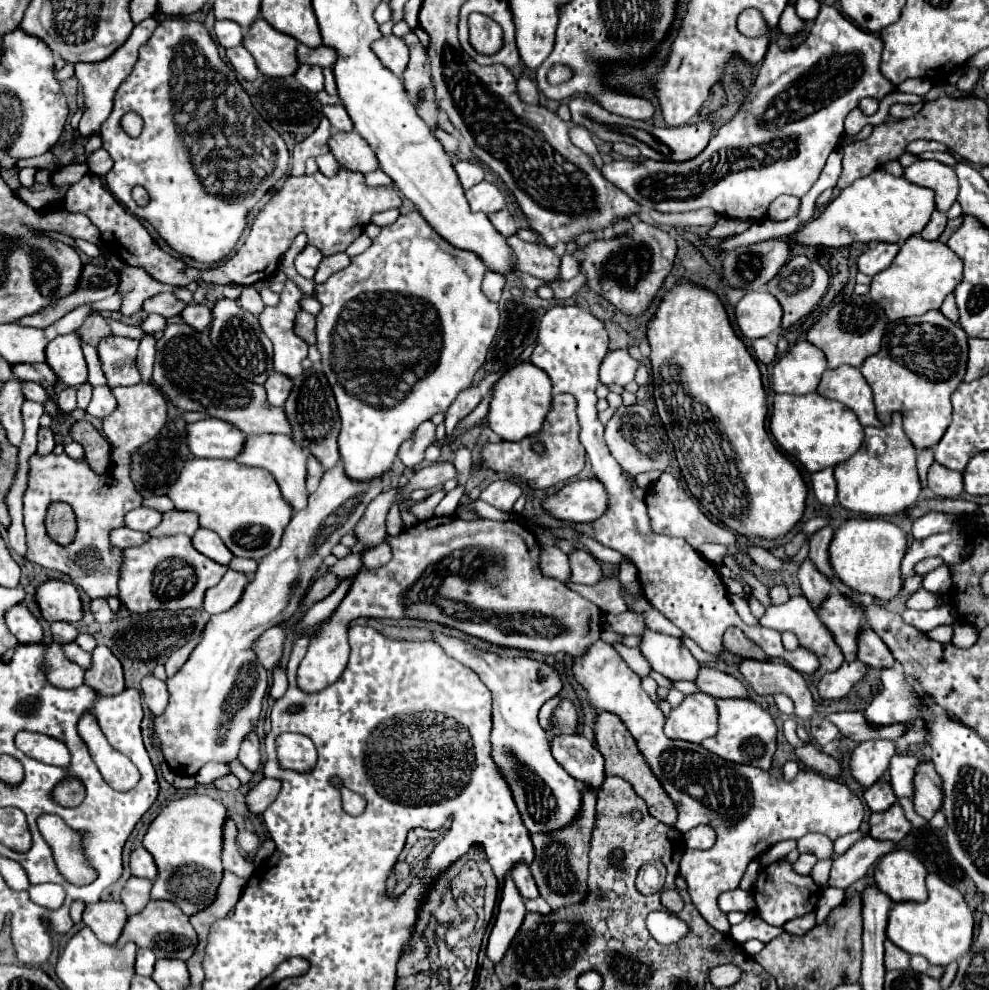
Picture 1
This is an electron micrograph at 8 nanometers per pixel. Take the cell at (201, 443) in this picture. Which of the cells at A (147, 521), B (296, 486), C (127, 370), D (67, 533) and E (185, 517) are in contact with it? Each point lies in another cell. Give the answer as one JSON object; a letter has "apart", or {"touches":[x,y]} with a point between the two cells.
{"A":"apart","B":{"touches":[242,449]},"C":"apart","D":"apart","E":"apart"}

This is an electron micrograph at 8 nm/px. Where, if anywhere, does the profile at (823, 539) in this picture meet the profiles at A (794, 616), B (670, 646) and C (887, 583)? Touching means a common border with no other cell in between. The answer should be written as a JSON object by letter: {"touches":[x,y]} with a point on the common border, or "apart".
{"A":"apart","B":"apart","C":{"touches":[828,551]}}

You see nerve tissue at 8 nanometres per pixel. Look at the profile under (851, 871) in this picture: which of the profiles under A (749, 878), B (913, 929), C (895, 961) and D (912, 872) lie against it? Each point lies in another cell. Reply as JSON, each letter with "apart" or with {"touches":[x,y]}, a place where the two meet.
{"A":"apart","B":"apart","C":"apart","D":{"touches":[882,855]}}

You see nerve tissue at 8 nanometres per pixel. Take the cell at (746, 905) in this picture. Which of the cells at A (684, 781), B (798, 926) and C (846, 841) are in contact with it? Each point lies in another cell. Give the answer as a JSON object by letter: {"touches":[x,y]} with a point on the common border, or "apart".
{"A":{"touches":[719,897]},"B":"apart","C":"apart"}

